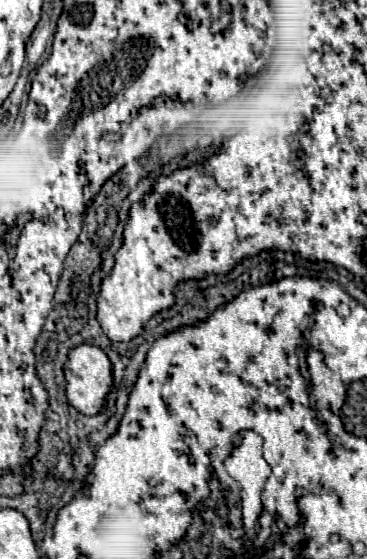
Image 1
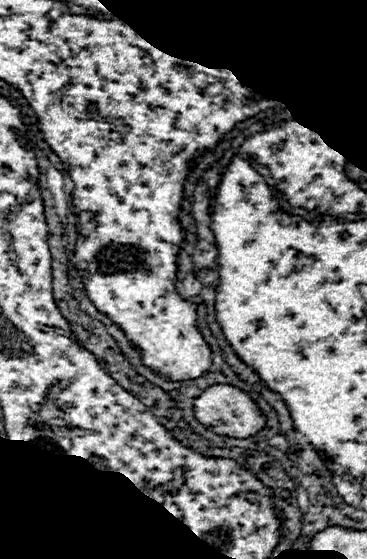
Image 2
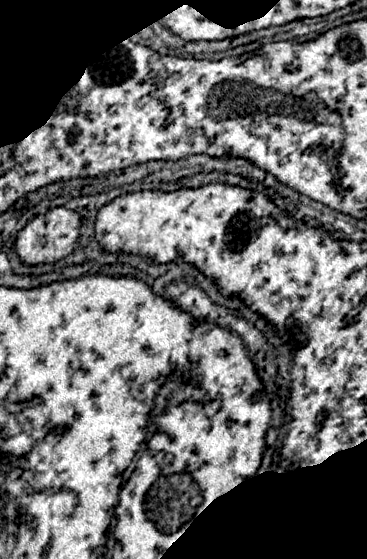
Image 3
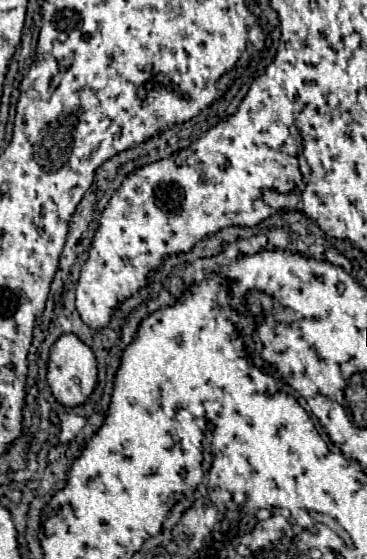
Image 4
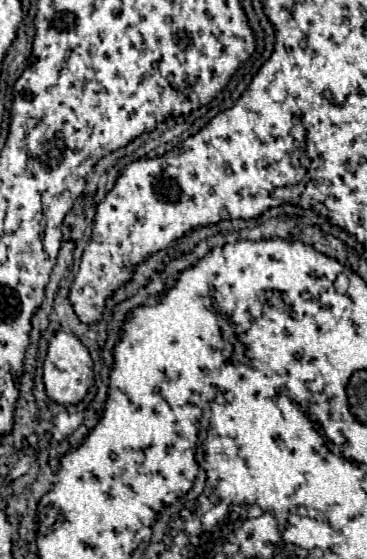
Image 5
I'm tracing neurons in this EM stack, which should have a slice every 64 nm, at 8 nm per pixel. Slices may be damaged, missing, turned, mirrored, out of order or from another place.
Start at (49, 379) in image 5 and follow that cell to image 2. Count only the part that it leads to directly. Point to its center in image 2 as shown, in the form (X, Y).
(226, 409)

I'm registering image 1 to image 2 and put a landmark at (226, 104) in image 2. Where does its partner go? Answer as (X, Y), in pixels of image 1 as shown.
(361, 244)

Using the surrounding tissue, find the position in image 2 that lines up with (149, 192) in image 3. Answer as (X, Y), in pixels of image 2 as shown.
(131, 357)

